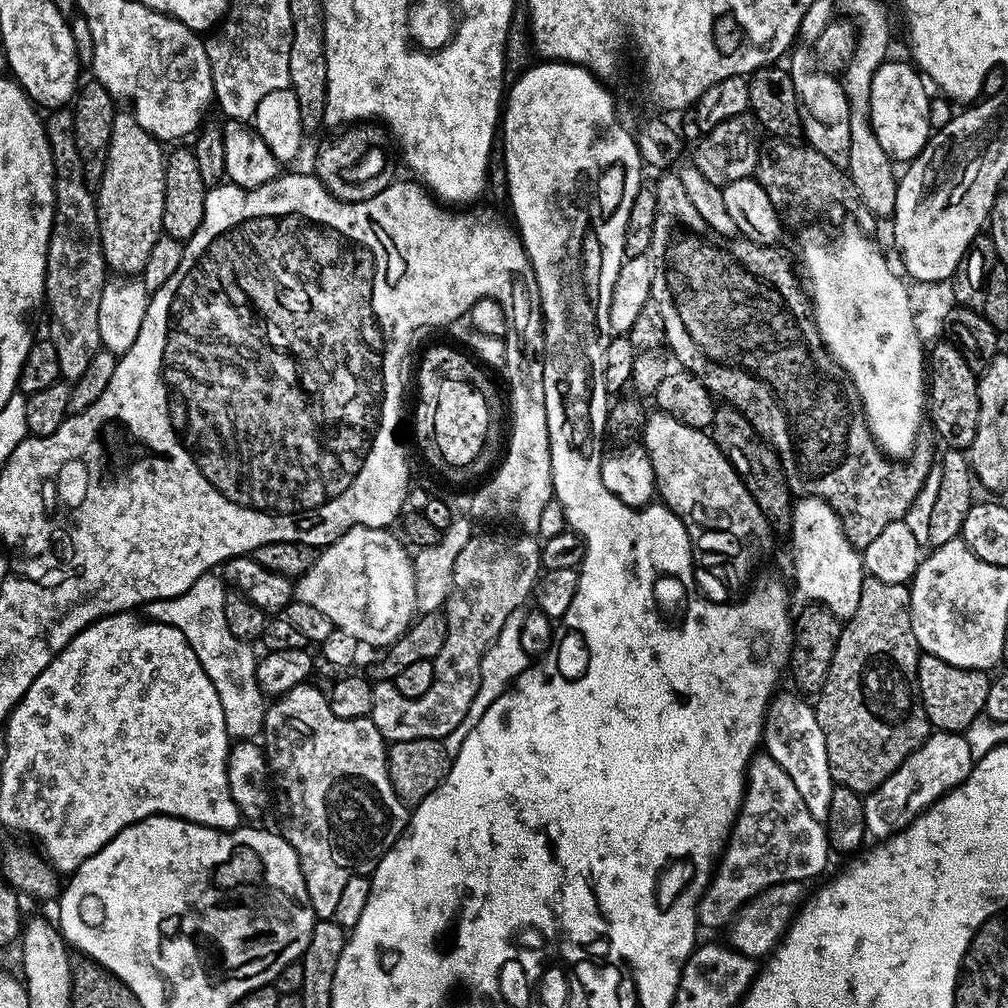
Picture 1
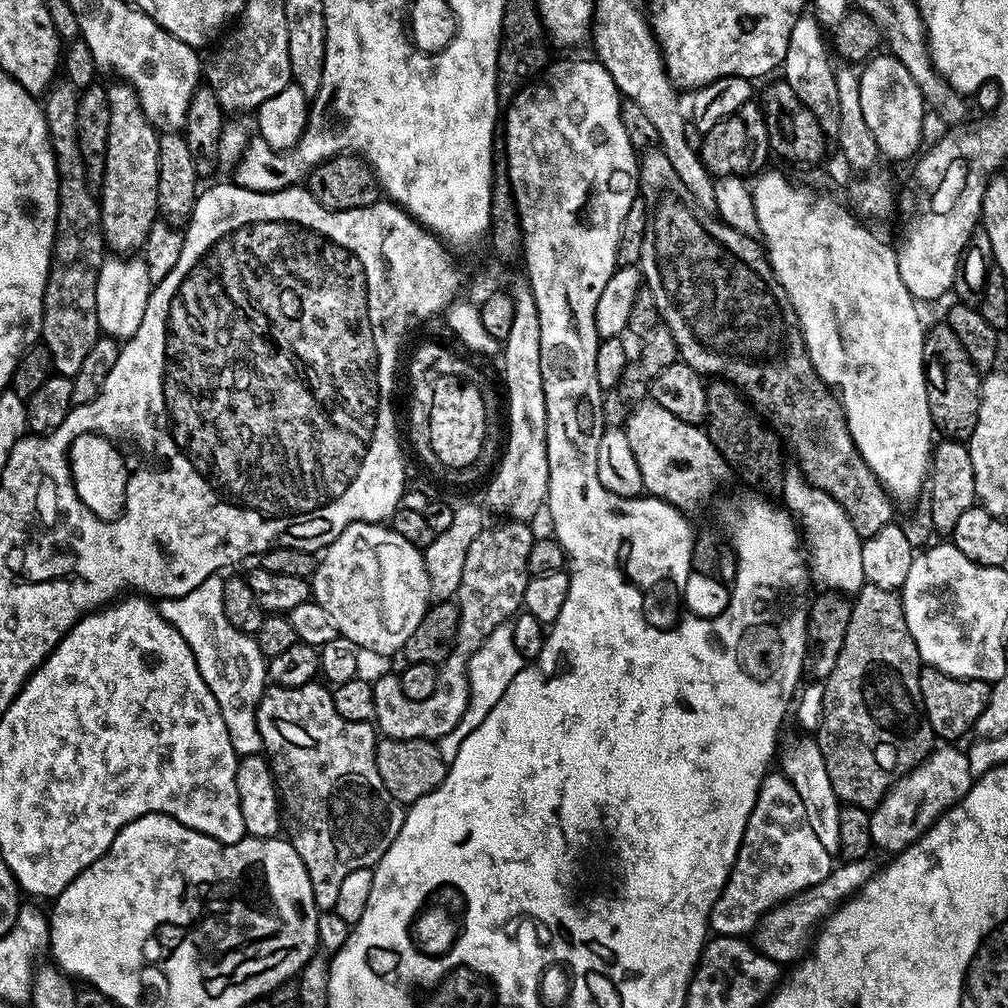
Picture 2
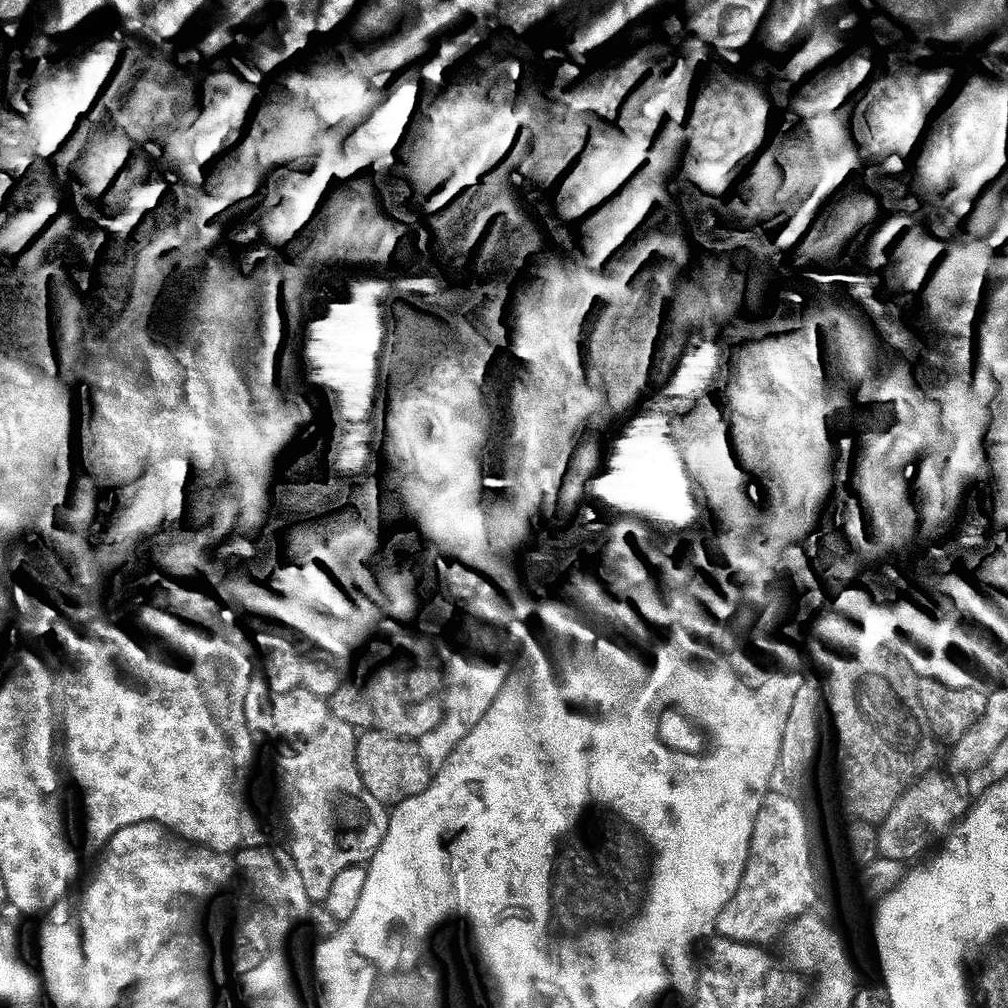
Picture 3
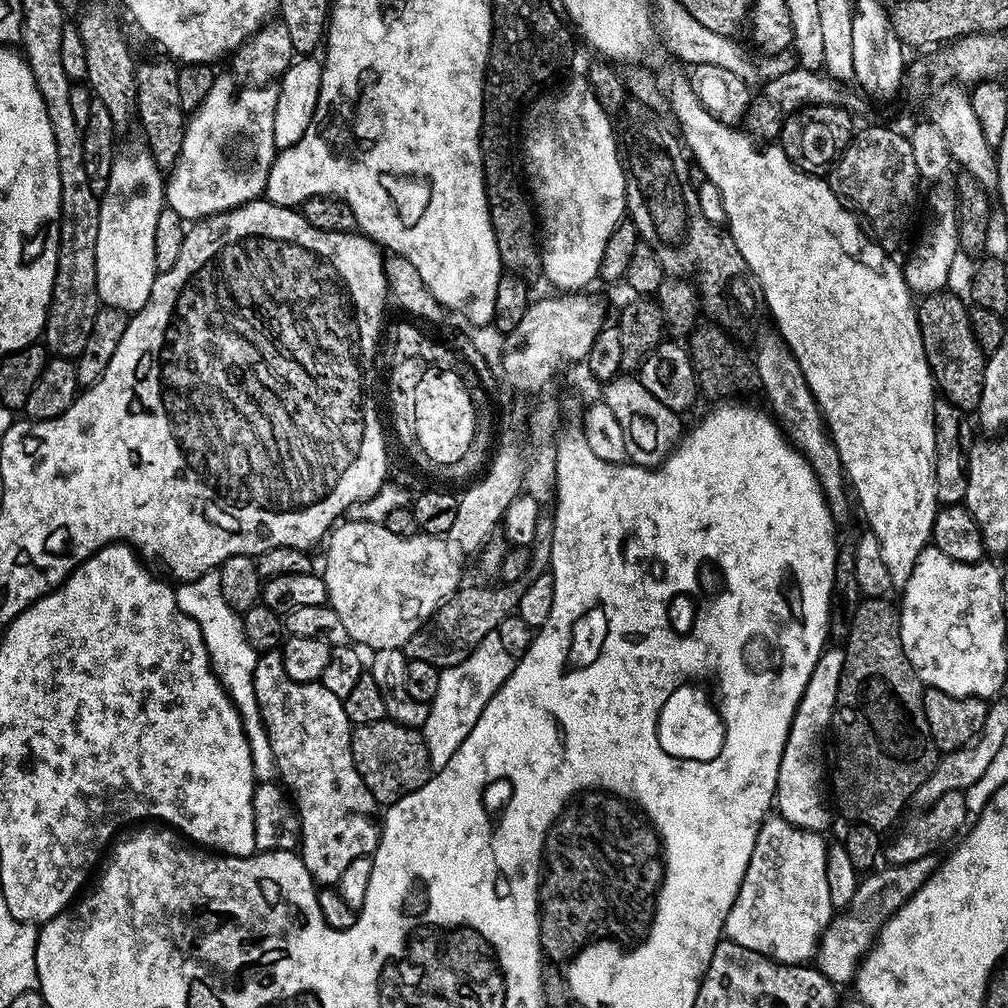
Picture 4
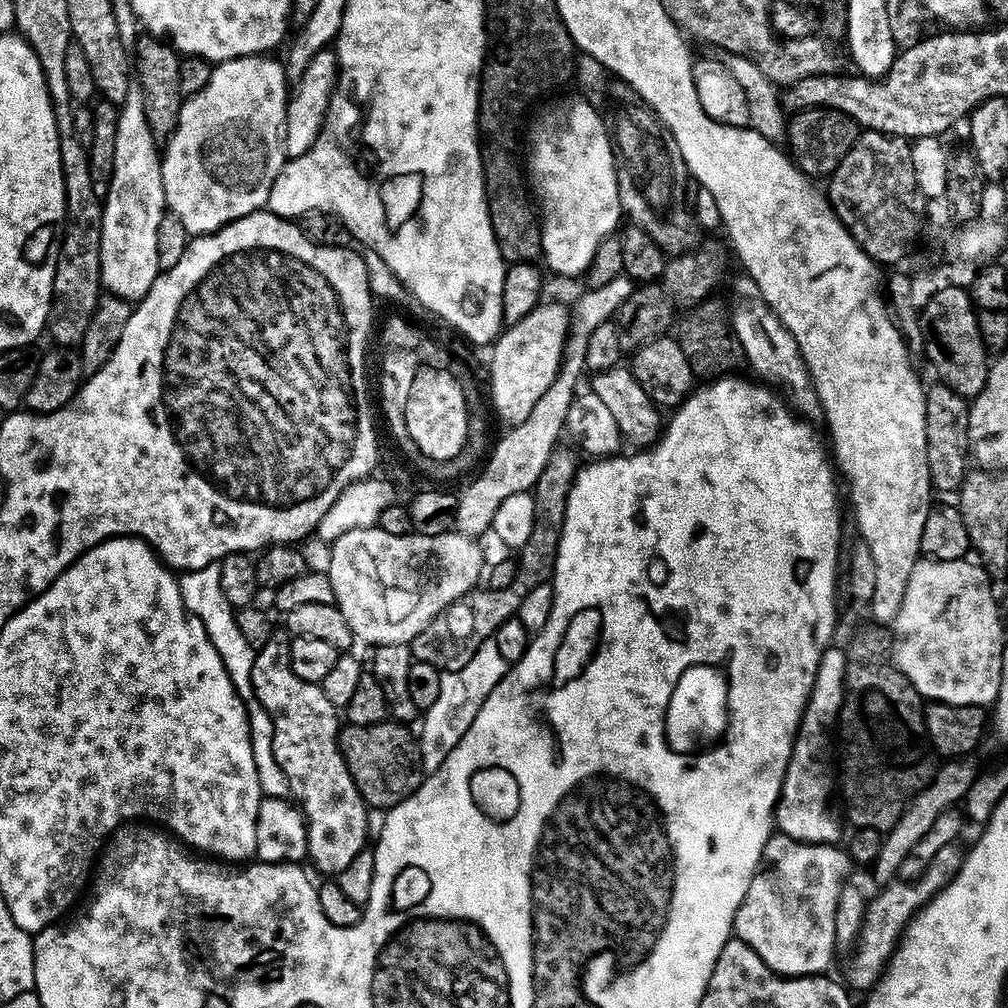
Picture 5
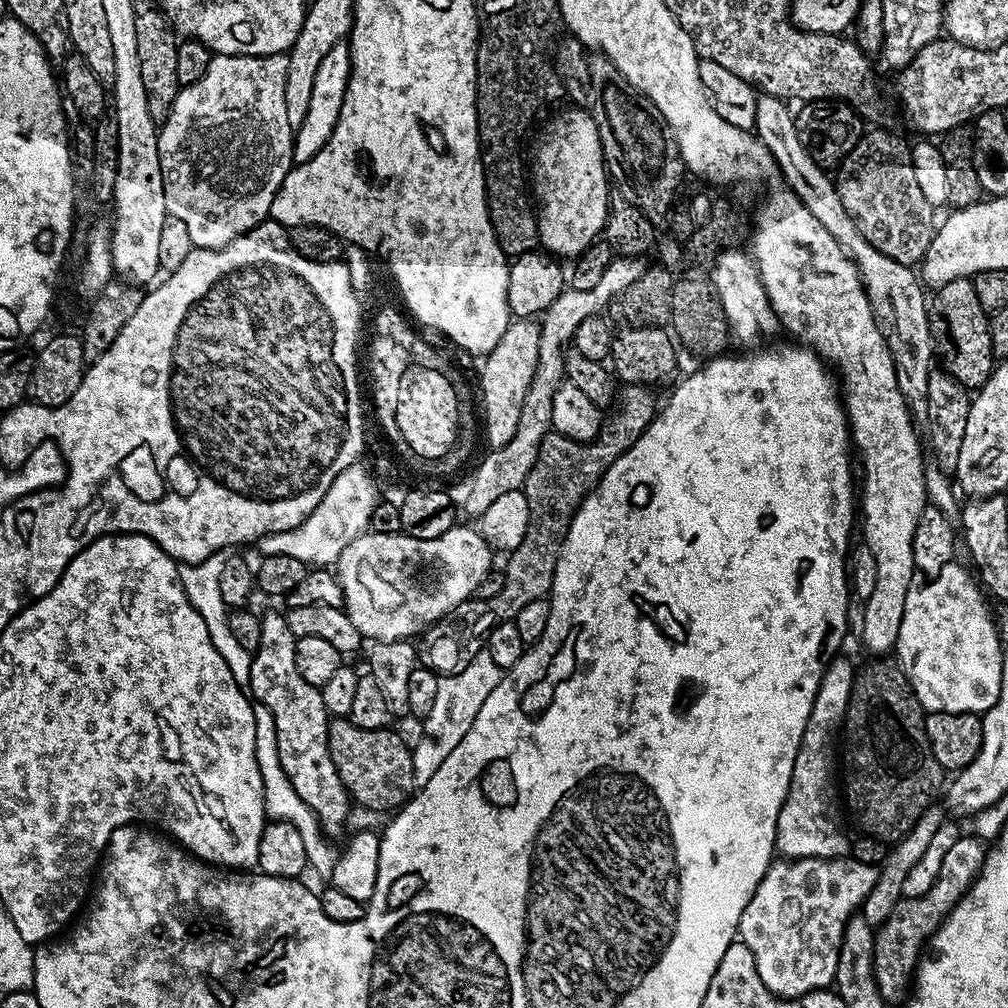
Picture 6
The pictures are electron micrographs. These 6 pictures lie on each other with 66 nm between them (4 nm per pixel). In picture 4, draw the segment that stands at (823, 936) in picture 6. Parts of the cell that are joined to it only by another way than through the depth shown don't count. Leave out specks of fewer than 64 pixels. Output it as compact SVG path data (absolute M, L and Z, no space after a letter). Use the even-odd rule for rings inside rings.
M779 814L769 815L758 830L742 886L724 919L723 935L738 946L746 946L746 950L754 950L778 964L807 965L815 957L820 937L834 915L830 886L826 886L828 844L824 838L819 832L794 827Z

